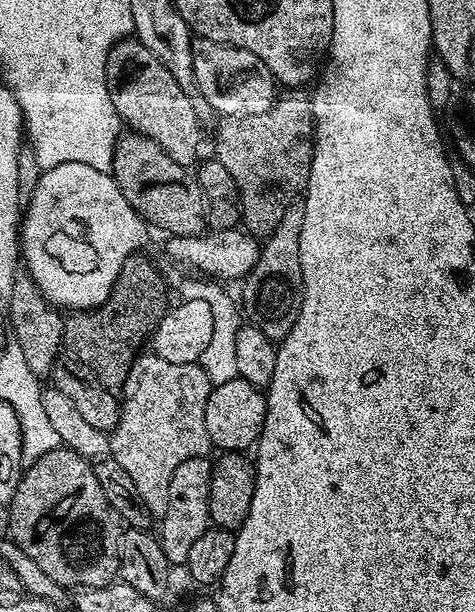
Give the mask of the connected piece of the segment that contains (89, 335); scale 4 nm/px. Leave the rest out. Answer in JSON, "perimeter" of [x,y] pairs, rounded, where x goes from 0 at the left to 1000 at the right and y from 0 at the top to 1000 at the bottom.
{"perimeter":[[[284,413],[261,426],[223,493],[206,502],[192,502],[185,508],[160,508],[137,516],[131,531],[131,559],[145,585],[171,590],[206,618],[211,629],[219,629],[219,636],[248,642],[265,626],[276,596],[293,580],[301,578],[305,567],[299,565],[305,560],[309,565],[318,559],[324,541],[337,531],[352,507],[349,462],[341,458],[339,446],[316,431],[307,413]]]}

